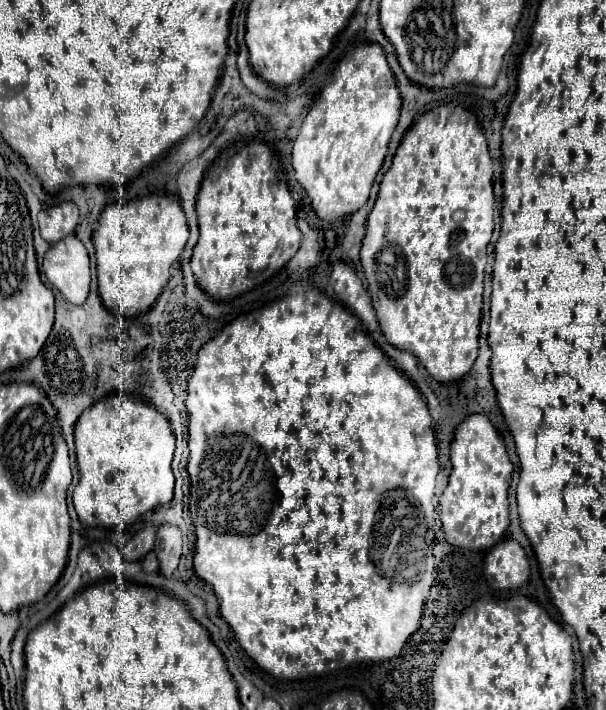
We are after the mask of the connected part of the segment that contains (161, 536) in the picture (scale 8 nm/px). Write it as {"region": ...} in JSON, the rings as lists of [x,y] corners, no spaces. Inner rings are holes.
{"region":[[[164,524],[156,532],[156,546],[154,552],[160,562],[160,574],[172,578],[174,570],[178,568],[178,560],[182,554],[182,534],[176,526]]]}

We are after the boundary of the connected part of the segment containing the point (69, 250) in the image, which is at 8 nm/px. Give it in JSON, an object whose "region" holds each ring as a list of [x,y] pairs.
{"region":[[[72,234],[50,246],[44,256],[48,282],[72,304],[82,304],[90,288],[90,264],[84,244]]]}

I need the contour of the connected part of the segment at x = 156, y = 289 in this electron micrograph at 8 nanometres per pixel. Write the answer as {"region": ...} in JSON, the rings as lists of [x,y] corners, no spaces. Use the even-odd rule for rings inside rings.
{"region":[[[148,196],[134,202],[110,204],[100,216],[100,226],[94,232],[96,264],[98,264],[98,290],[104,306],[118,318],[138,316],[154,306],[156,298],[162,294],[170,280],[170,268],[180,260],[180,252],[188,240],[186,216],[180,202],[172,196]]]}

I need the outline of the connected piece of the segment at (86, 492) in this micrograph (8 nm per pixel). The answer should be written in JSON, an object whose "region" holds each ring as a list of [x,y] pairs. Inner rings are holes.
{"region":[[[132,394],[106,396],[96,402],[90,410],[82,412],[74,428],[76,440],[76,458],[80,470],[80,482],[74,488],[74,506],[84,527],[104,527],[125,530],[136,522],[142,514],[166,504],[174,494],[174,474],[172,474],[172,456],[174,456],[174,434],[168,420],[152,408],[148,402]]]}

